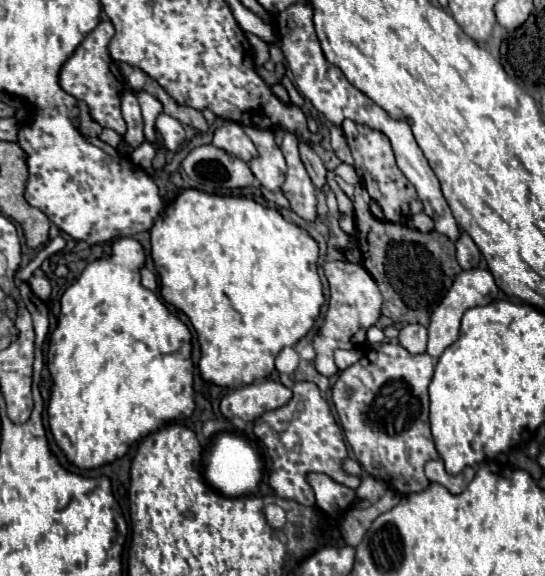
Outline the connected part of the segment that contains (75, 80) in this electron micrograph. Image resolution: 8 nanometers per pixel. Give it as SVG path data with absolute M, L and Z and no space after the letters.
M108 20L100 22L84 38L84 42L76 48L72 58L68 58L68 62L62 66L60 86L70 96L74 96L76 100L84 100L90 106L90 112L92 112L94 120L100 122L100 126L112 128L118 134L124 134L126 132L126 122L124 122L122 112L120 112L120 102L122 102L122 92L124 92L124 78L122 78L118 66L114 64L114 60L108 54L108 44L110 44L112 36L114 36L112 22L108 22Z

